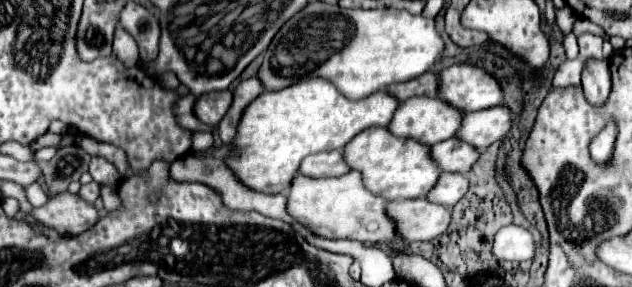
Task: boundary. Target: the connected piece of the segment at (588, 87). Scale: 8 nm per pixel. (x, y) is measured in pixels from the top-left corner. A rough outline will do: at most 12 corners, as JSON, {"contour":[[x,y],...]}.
{"contour":[[588,60],[582,90],[592,106],[604,106],[610,94],[606,60]]}

